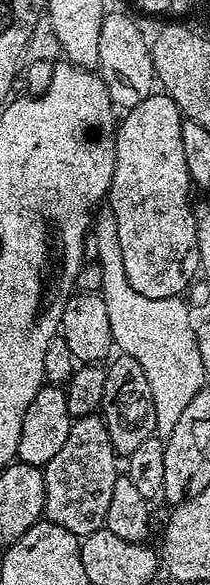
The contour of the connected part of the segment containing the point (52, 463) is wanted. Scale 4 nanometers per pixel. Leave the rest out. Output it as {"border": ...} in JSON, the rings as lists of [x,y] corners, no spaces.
{"border":[[[99,415],[76,418],[67,431],[63,447],[43,467],[45,475],[45,504],[78,505],[89,509],[92,505],[104,506],[113,482],[119,476],[117,470],[118,454],[113,451],[111,435],[107,435],[105,421]]]}

